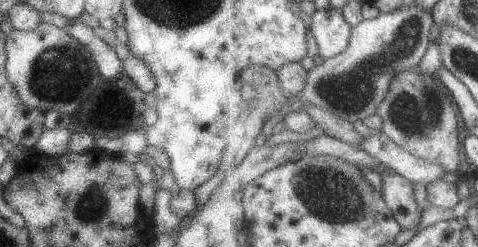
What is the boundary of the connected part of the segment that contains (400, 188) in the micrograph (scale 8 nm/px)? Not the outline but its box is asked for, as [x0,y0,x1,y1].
[384,170,424,230]

